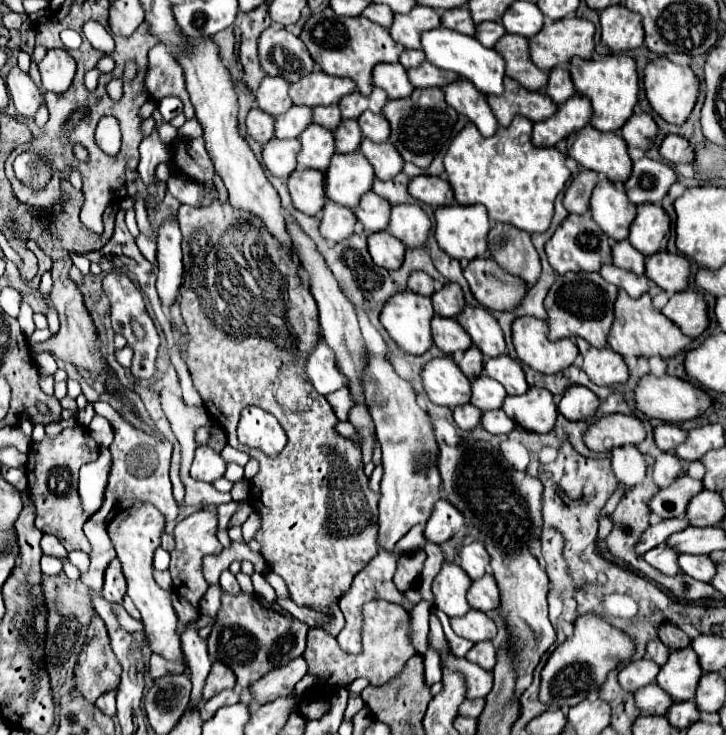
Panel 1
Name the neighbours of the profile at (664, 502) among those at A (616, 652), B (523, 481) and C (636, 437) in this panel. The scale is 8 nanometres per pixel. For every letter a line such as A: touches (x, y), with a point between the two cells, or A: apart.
A: apart
B: apart
C: apart

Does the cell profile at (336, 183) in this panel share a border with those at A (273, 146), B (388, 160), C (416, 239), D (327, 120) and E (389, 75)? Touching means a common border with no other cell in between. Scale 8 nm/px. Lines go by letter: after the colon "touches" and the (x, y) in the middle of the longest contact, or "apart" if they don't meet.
A: apart
B: touches (369, 161)
C: apart
D: apart
E: apart

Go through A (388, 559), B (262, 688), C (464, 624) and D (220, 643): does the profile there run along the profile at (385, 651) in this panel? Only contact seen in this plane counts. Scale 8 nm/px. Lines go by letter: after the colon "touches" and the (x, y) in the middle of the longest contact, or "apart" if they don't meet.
A: touches (362, 623)
B: touches (306, 663)
C: apart
D: touches (306, 642)

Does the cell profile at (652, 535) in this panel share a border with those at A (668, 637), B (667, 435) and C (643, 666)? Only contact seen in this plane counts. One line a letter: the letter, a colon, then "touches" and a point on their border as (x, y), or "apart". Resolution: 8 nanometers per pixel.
A: apart
B: apart
C: apart

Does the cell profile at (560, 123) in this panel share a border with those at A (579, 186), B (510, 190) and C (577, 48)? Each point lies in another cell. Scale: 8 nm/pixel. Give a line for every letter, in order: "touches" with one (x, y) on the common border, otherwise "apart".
A: apart
B: touches (536, 145)
C: apart

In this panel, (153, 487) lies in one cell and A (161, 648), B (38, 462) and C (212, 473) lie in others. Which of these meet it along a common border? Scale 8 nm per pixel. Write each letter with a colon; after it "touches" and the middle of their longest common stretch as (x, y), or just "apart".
A: touches (124, 509)
B: touches (86, 535)
C: apart

